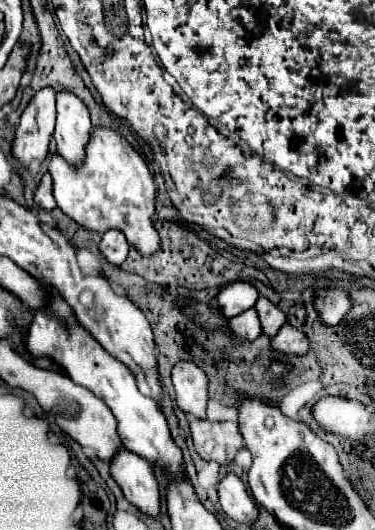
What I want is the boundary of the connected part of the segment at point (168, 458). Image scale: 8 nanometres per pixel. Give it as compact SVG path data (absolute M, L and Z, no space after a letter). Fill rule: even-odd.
M49 289L53 293L53 309L51 315L47 313L33 313L33 323L29 327L27 337L27 351L31 357L51 357L55 363L63 367L63 371L81 387L87 387L91 393L95 393L99 399L105 401L105 405L111 409L111 413L117 419L117 431L119 437L131 453L137 453L139 457L145 457L151 465L157 465L163 473L167 473L171 479L185 475L183 455L181 449L175 445L167 421L159 409L159 405L141 395L137 389L135 377L121 361L117 361L113 355L109 355L91 335L81 327L77 317L73 315L73 309L63 301L63 297ZM59 319L67 321L67 327L59 323Z

